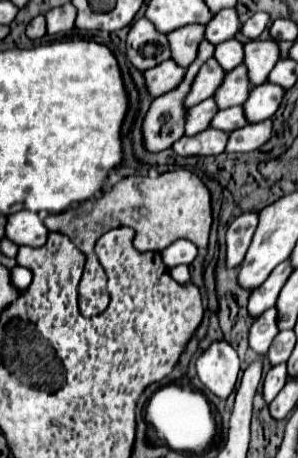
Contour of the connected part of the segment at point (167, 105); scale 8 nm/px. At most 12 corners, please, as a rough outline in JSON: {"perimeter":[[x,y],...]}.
{"perimeter":[[202,41],[174,91],[156,97],[142,121],[150,153],[184,135],[182,99],[214,45]]}

